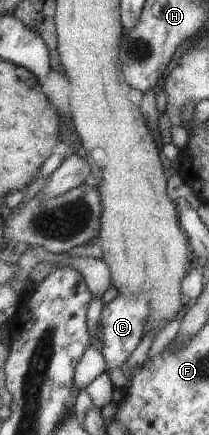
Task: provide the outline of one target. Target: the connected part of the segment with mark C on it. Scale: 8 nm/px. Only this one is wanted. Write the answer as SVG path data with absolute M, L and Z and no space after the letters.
M146 292L137 295L119 293L114 300L104 304L99 321L98 334L102 341L102 357L108 364L106 372L120 367L136 350L143 339L146 322L151 318L153 310L146 298Z

